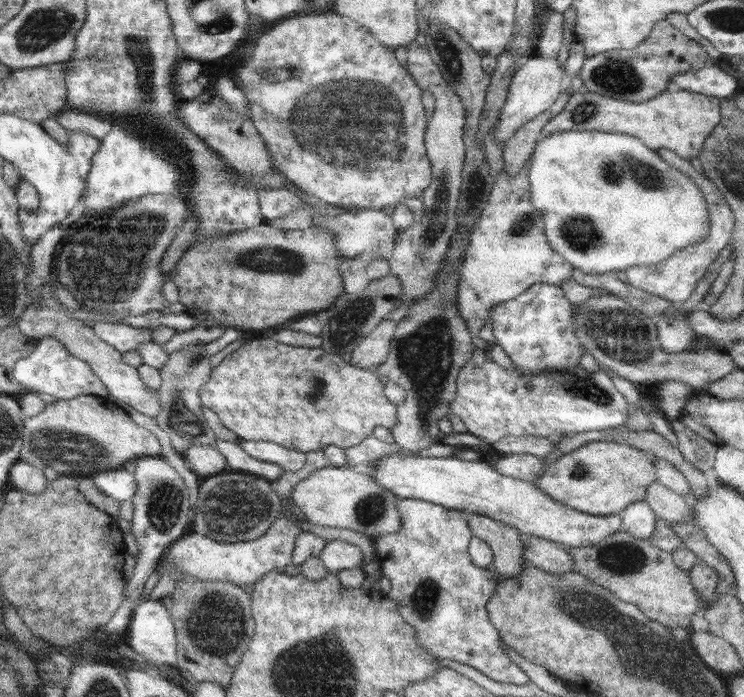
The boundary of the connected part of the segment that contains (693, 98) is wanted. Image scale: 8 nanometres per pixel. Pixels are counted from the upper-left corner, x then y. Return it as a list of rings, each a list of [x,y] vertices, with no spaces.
[[[668,89],[654,99],[640,103],[615,100],[582,90],[572,92],[568,104],[546,122],[541,138],[568,130],[622,133],[638,137],[648,148],[666,149],[682,161],[699,158],[704,141],[718,125],[722,114],[721,100],[714,96],[684,90]]]

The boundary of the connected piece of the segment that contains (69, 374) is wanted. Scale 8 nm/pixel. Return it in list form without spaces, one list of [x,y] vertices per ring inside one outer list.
[[[40,337],[34,351],[16,361],[14,378],[24,386],[26,392],[50,394],[58,400],[70,400],[80,395],[110,396],[104,383],[96,376],[92,367],[66,349],[64,343],[54,337]]]

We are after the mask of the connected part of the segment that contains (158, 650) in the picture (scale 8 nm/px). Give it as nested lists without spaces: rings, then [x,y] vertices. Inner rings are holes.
[[[147,599],[134,609],[130,618],[127,644],[146,660],[158,666],[175,667],[177,637],[172,613],[160,600]]]

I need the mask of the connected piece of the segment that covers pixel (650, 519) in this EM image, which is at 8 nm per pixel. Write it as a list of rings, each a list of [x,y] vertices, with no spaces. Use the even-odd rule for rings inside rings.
[[[644,501],[630,504],[618,516],[622,522],[621,531],[628,532],[633,538],[650,542],[658,520],[650,505]]]

